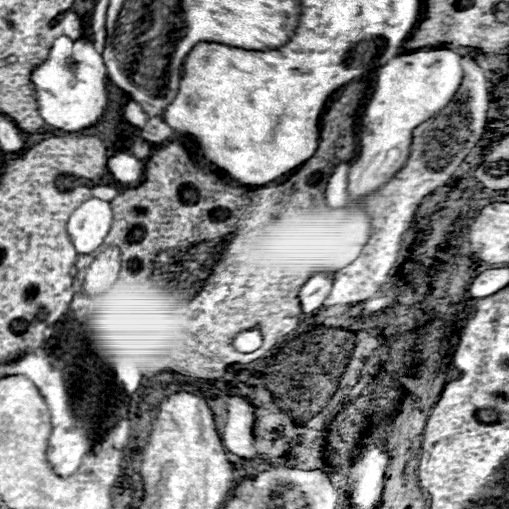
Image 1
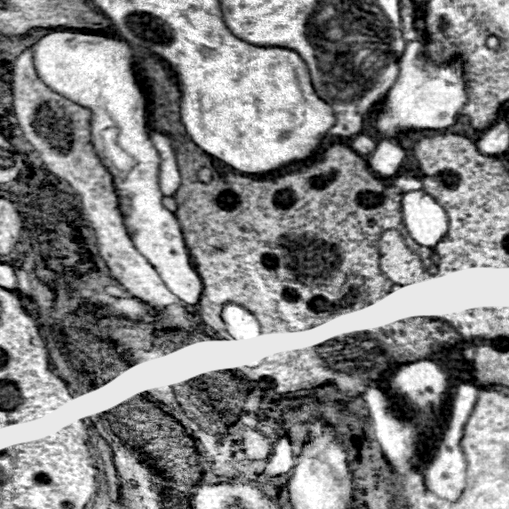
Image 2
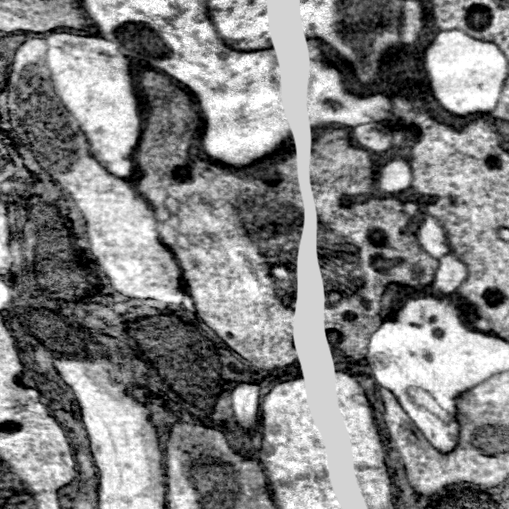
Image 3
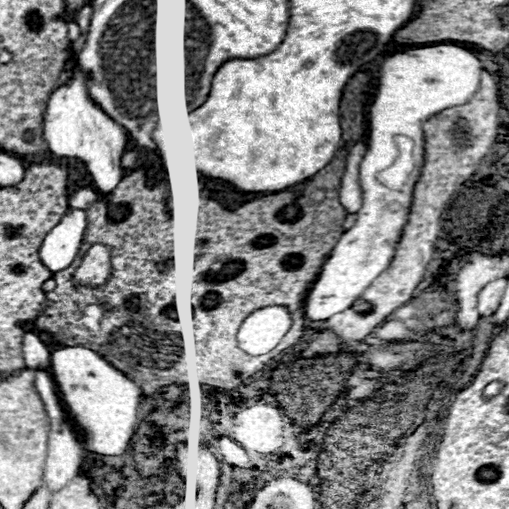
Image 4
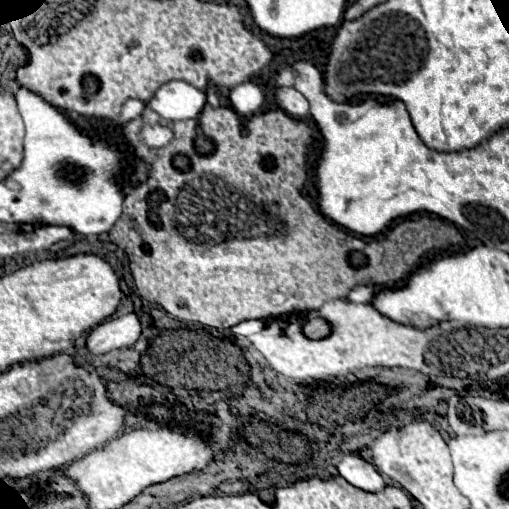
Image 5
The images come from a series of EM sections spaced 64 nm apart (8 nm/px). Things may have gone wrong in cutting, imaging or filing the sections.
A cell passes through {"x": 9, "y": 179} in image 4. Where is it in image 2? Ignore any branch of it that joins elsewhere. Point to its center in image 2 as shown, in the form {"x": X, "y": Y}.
{"x": 495, "y": 141}

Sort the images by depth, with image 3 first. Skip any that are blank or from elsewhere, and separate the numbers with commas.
3, 5, 1, 2, 4

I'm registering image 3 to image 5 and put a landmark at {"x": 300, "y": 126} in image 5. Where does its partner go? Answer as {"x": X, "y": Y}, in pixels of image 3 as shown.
{"x": 342, "y": 145}

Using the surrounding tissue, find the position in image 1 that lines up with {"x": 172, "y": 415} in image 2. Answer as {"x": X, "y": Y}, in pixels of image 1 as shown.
{"x": 346, "y": 404}

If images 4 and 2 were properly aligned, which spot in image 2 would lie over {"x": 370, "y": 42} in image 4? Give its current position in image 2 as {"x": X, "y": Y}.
{"x": 135, "y": 30}

